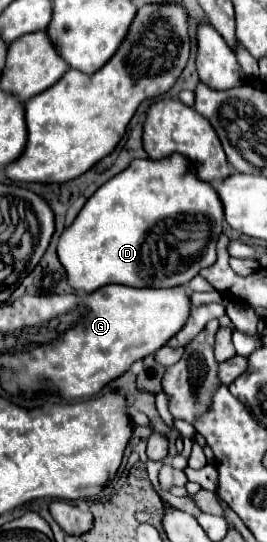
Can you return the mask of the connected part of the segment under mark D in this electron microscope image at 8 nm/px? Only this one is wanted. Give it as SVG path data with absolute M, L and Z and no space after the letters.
M173 154L163 160L133 160L123 174L103 184L83 206L75 222L65 228L57 244L57 256L67 270L69 286L87 294L107 284L131 288L175 288L185 286L199 270L215 262L215 242L223 226L223 206L215 188L195 176L191 162Z

